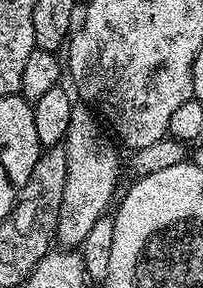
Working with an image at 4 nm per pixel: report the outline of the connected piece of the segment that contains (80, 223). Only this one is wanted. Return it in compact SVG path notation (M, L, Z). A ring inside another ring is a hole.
M73 106L71 125L67 125L63 144L67 153L67 185L63 185L63 205L59 205L56 237L56 242L62 248L80 248L87 233L91 233L91 228L95 226L95 221L99 221L99 217L110 210L118 194L117 178L121 175L121 155L117 152L118 144L110 138L107 131L105 136L104 130L106 128L102 120L88 106Z

